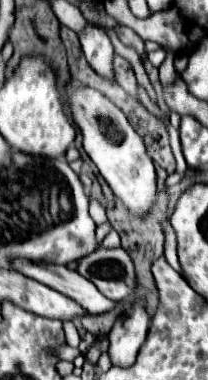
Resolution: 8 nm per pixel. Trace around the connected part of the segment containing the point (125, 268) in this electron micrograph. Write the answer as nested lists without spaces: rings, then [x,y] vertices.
[[[97,248],[77,260],[77,272],[113,302],[121,302],[135,288],[135,268],[123,248]]]

